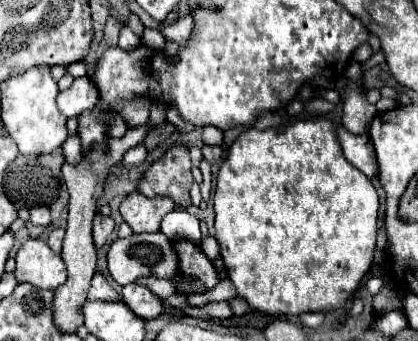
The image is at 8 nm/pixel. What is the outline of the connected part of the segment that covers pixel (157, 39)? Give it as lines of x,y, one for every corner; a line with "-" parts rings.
144,27
142,37
142,44
147,45
151,49
162,51
165,47
166,40
156,29

